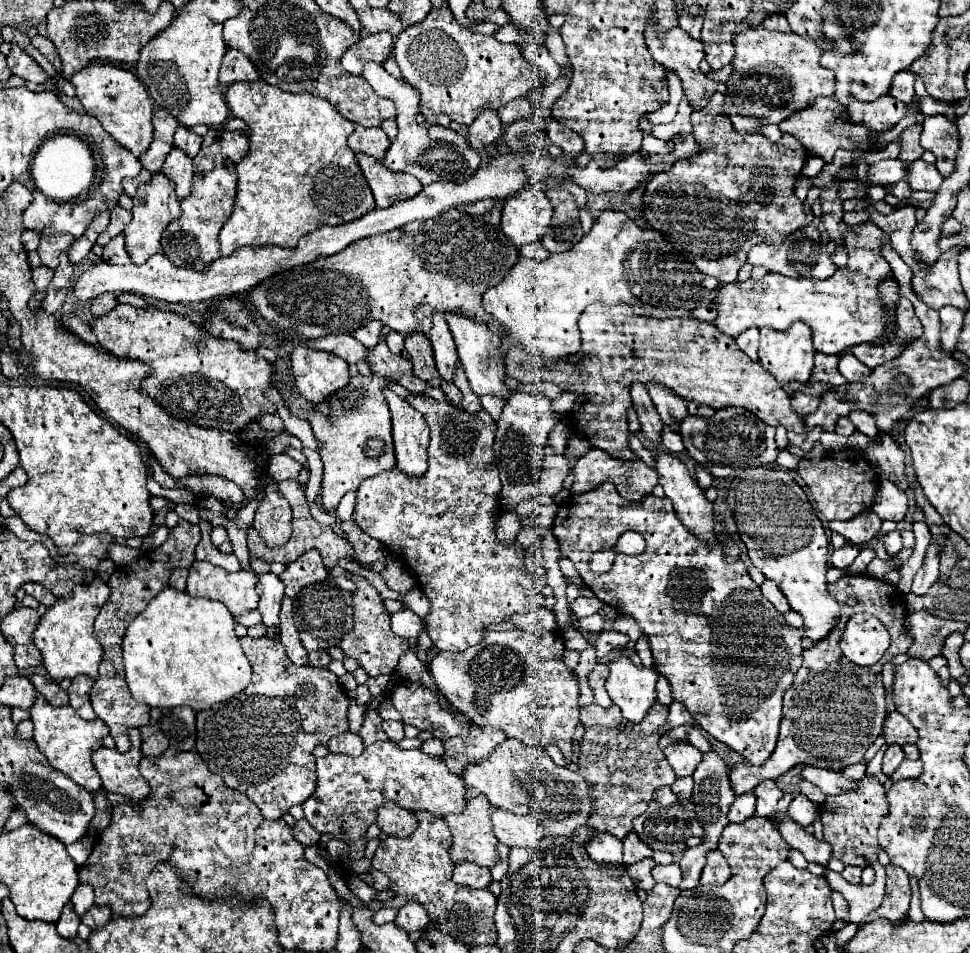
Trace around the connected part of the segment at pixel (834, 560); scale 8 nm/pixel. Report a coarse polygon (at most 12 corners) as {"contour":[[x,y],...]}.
{"contour":[[845,544],[831,554],[835,568],[847,570],[859,554],[857,546]]}

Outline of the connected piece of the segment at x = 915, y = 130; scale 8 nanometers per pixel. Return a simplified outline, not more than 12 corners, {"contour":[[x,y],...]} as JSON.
{"contour":[[921,126],[903,130],[899,160],[921,158]]}

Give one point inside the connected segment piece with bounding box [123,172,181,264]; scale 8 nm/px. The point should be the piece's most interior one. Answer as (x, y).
(156, 205)

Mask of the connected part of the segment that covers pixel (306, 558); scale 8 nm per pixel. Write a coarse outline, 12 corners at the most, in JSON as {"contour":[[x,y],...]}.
{"contour":[[307,550],[279,576],[285,596],[329,578],[321,554]]}

